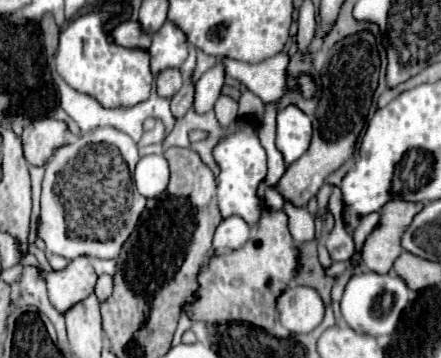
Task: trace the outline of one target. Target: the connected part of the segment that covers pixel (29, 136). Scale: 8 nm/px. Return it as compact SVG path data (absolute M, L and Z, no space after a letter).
M44 117L28 123L20 139L26 161L30 165L42 167L50 161L58 147L64 147L68 143L68 125L64 121Z

